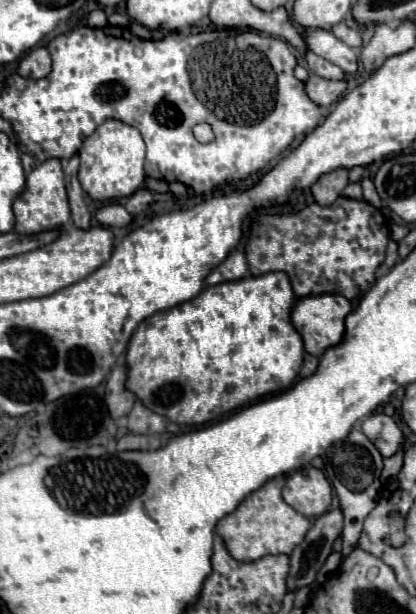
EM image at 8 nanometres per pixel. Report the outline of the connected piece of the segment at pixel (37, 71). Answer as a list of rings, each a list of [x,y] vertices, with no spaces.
[[[46,47],[32,49],[18,65],[20,77],[30,77],[30,79],[46,77],[50,69],[52,69],[52,61],[50,61],[50,53]]]

